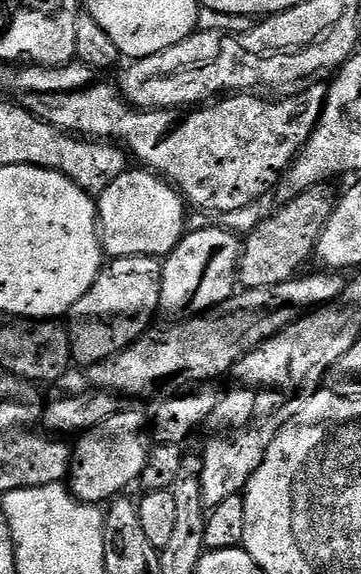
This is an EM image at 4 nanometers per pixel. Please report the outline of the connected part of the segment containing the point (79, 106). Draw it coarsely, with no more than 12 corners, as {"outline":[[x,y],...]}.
{"outline":[[94,82],[21,107],[125,149],[190,209],[241,212],[311,138],[326,85],[142,110]]}

